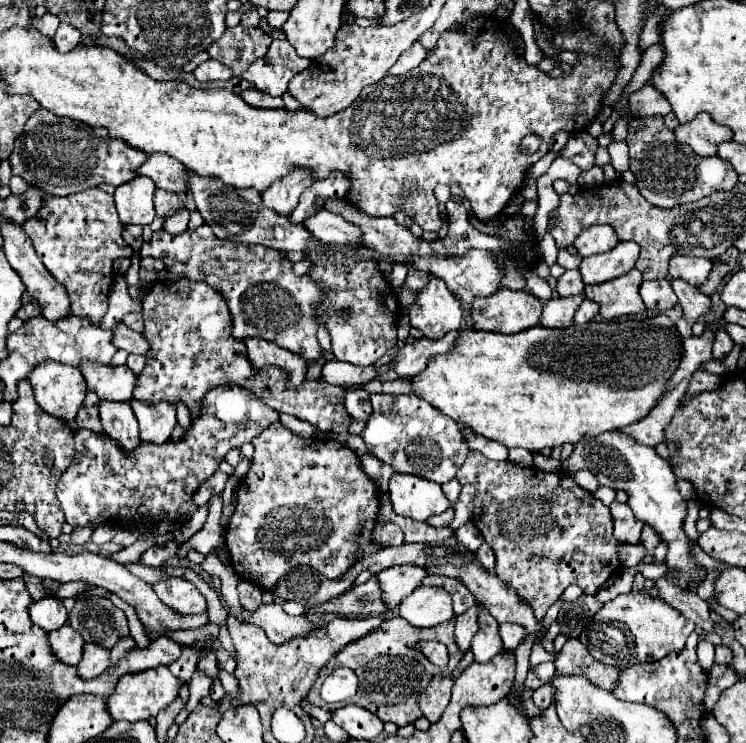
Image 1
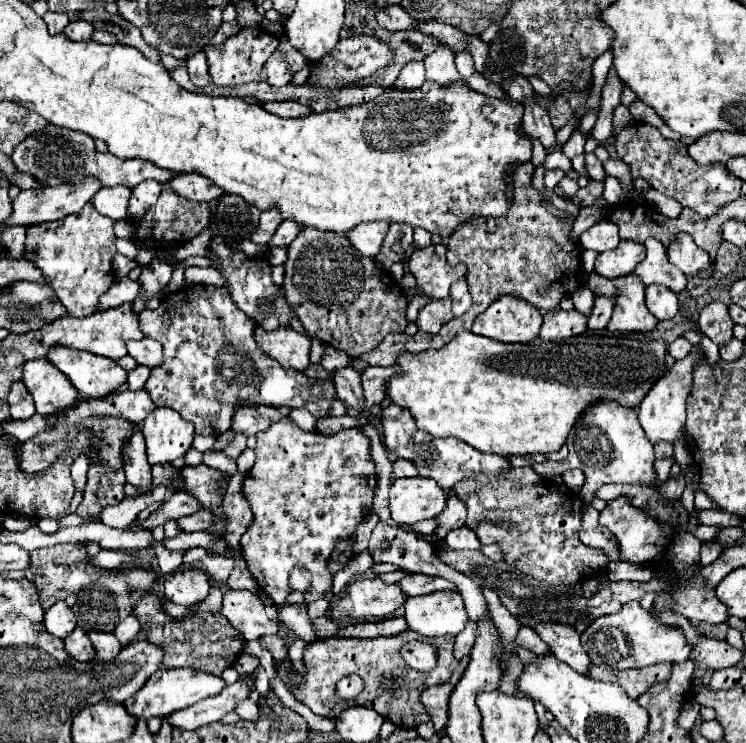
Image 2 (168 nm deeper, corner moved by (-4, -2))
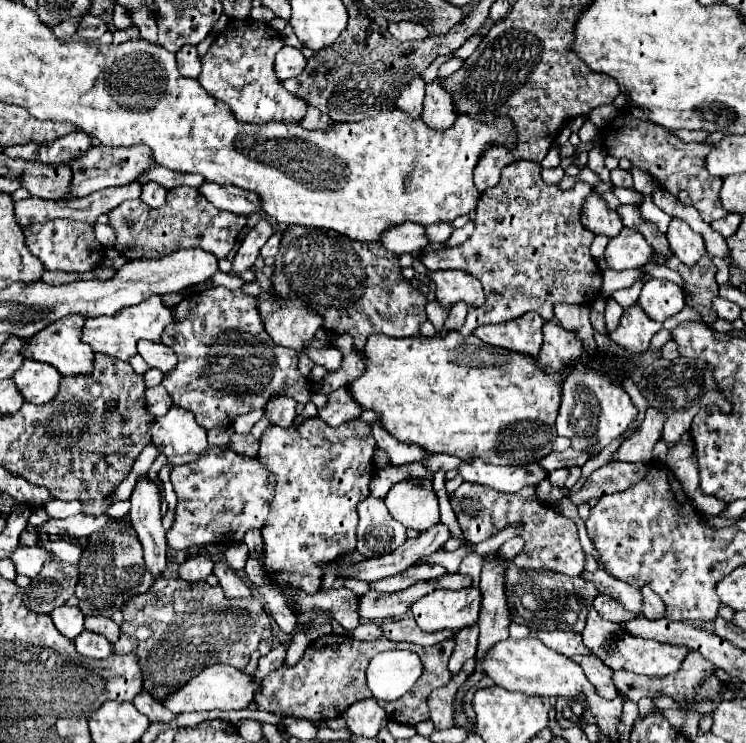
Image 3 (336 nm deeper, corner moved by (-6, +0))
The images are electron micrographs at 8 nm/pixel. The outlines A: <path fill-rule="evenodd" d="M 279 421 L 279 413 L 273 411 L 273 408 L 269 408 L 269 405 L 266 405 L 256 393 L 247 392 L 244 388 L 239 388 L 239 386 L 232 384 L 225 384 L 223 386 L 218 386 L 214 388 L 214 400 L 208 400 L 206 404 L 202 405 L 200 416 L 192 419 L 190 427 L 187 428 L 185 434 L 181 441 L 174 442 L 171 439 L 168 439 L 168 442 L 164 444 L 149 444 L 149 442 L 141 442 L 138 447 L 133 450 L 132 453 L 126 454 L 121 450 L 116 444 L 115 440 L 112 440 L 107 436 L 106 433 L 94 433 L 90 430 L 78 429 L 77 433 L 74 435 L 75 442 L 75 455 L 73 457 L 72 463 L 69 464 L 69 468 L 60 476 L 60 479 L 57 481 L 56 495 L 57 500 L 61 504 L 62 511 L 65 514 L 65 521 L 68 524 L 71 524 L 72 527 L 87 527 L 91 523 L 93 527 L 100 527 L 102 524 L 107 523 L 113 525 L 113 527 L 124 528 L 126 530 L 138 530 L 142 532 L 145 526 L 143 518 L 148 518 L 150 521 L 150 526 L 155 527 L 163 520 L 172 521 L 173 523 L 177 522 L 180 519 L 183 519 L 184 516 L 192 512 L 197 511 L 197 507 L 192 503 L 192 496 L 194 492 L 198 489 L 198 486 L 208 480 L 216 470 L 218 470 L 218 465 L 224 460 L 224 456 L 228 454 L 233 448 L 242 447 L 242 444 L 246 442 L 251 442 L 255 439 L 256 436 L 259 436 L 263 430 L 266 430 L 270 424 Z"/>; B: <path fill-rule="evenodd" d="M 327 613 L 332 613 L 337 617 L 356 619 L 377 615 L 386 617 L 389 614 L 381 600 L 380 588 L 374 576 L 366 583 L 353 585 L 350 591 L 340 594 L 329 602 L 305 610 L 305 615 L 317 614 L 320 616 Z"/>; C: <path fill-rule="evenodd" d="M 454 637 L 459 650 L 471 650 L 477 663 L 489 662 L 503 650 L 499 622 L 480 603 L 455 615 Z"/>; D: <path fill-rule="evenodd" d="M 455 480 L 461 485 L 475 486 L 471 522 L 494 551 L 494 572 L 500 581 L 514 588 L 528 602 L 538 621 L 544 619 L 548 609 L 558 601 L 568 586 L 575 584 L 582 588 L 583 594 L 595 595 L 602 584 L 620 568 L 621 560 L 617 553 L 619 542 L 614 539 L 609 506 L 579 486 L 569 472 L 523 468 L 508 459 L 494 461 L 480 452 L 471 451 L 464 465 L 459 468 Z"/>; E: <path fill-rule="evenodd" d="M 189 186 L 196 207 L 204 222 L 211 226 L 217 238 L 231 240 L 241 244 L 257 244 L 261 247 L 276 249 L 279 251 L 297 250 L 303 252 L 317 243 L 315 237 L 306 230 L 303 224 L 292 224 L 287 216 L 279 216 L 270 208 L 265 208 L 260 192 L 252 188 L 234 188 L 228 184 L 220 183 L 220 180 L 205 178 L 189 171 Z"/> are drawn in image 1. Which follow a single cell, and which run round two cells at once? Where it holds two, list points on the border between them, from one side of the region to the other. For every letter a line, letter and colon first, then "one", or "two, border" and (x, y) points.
A: one
B: one
C: two, border (476, 604), (478, 608), (478, 615), (476, 617), (478, 629), (471, 638), (470, 649)
D: one
E: one

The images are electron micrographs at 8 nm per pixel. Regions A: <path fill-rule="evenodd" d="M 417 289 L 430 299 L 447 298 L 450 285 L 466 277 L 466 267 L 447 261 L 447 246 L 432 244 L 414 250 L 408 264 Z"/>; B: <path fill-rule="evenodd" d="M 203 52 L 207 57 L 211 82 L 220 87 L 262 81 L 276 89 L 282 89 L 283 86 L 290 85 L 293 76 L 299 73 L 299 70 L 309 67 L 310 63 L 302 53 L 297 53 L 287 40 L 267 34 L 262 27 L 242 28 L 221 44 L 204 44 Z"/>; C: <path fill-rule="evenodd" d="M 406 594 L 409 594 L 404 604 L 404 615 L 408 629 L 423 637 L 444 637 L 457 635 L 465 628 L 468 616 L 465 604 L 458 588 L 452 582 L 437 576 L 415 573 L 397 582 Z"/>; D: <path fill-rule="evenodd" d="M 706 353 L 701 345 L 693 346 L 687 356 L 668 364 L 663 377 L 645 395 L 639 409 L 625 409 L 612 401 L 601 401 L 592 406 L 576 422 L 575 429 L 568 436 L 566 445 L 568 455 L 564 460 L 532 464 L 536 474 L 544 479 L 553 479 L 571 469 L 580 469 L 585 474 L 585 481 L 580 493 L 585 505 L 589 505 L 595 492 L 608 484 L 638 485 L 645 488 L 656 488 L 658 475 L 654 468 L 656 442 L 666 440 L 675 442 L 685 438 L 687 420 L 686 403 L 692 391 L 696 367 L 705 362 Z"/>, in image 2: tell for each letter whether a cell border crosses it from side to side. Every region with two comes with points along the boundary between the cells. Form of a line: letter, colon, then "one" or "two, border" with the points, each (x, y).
A: one
B: two, border (281, 39), (262, 64), (259, 72), (260, 80)
C: two, border (458, 592), (441, 589), (409, 596)
D: two, border (636, 410), (639, 425), (653, 445)

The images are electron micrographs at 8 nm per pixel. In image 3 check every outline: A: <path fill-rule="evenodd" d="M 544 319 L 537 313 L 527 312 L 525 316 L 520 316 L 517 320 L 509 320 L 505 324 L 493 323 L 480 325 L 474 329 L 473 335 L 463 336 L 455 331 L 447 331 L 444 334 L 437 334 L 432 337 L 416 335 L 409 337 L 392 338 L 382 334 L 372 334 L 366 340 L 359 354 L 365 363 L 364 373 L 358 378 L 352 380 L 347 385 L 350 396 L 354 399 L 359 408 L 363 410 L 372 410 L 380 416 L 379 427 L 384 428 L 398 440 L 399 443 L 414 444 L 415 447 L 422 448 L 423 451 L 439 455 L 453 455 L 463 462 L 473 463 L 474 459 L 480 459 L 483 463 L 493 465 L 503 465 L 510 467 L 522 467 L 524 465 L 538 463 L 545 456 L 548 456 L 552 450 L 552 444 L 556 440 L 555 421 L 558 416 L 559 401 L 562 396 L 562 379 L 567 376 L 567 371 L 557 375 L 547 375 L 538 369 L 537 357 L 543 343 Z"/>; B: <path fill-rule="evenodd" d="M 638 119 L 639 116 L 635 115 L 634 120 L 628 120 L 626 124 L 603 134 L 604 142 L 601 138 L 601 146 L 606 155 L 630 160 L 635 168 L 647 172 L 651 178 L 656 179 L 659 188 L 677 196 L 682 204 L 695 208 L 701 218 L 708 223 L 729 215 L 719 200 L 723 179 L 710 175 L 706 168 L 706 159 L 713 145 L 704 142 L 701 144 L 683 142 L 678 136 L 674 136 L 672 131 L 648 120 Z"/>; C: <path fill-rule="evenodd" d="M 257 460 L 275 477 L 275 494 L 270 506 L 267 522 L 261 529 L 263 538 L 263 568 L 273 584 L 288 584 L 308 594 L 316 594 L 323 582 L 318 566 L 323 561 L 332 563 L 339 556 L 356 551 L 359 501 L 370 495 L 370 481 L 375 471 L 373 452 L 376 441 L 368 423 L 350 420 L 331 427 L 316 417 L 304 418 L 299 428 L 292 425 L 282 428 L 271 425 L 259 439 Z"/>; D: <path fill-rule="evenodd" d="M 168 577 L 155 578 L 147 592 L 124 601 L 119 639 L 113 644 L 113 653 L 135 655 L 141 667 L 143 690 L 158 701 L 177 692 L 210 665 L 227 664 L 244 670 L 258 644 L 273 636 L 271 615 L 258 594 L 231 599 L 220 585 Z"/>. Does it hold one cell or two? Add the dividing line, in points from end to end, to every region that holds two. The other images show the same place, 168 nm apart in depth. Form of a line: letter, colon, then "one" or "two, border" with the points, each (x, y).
A: two, border (472, 335), (490, 345), (513, 350), (536, 359)
B: one
C: one
D: one

